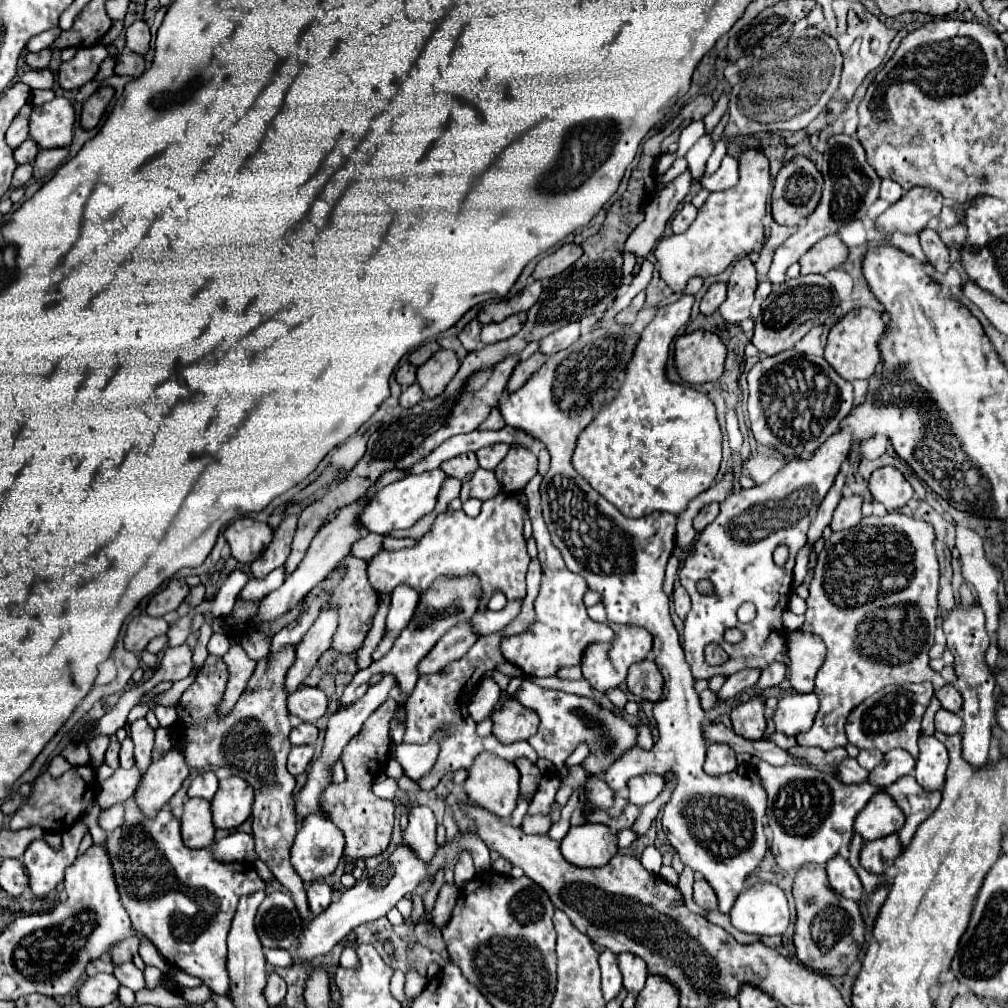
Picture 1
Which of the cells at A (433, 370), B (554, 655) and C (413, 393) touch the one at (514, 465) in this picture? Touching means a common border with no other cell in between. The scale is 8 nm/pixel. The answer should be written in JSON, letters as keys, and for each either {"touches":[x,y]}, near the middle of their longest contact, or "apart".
{"A":"apart","B":{"touches":[528,481]},"C":"apart"}

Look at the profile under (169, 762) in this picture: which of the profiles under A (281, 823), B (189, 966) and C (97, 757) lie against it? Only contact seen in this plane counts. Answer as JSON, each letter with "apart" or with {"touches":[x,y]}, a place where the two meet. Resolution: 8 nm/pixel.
{"A":{"touches":[183,754]},"B":{"touches":[142,811]},"C":"apart"}

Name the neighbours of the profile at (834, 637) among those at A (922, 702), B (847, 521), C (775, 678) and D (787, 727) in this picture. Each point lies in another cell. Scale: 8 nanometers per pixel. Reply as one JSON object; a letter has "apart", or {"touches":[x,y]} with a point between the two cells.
{"A":{"touches":[878,691]},"B":{"touches":[848,527]},"C":"apart","D":{"touches":[814,717]}}

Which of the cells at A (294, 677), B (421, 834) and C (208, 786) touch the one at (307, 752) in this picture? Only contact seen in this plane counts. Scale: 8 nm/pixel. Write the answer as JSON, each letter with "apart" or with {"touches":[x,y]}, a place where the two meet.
{"A":"apart","B":"apart","C":"apart"}

